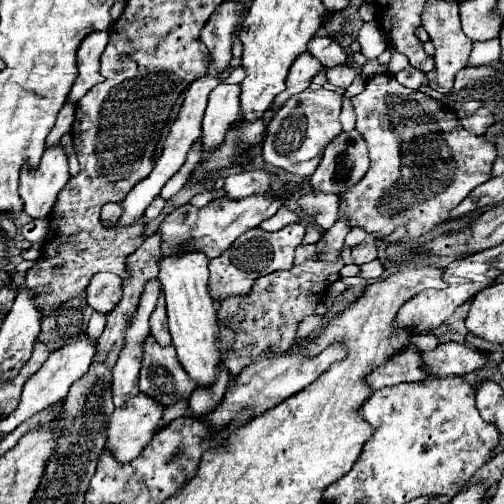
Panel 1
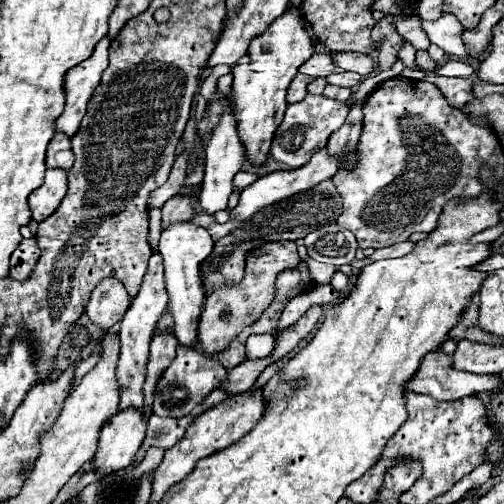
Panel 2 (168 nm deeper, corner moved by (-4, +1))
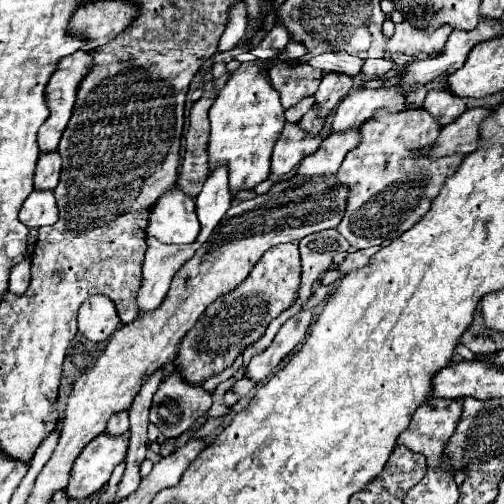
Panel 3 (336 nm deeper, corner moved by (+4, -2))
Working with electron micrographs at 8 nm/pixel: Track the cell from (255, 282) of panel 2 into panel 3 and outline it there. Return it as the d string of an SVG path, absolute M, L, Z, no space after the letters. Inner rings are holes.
M278 244L264 252L260 262L248 274L248 278L236 286L232 292L216 298L204 314L198 318L194 328L182 338L176 354L176 370L184 374L186 382L204 384L210 376L220 374L234 360L244 354L248 346L258 342L268 324L278 318L284 310L288 310L296 298L300 288L300 254L298 244Z

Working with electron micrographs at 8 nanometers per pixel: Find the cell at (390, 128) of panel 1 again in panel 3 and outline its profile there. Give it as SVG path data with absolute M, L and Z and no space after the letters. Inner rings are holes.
M406 108L398 114L376 110L376 116L360 126L362 142L348 152L348 158L338 170L340 182L348 186L348 206L338 232L352 248L368 248L386 244L408 228L412 228L438 196L444 180L454 174L462 162L462 154L446 158L414 156L414 148L432 146L440 134L440 126L424 108Z

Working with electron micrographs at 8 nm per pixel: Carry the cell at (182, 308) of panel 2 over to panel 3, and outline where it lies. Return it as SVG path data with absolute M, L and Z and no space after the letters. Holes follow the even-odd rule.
M174 184L166 194L158 198L150 212L150 224L148 224L148 236L156 236L160 242L166 244L188 244L196 240L196 234L200 232L200 222L196 218L196 198L188 196L178 184Z

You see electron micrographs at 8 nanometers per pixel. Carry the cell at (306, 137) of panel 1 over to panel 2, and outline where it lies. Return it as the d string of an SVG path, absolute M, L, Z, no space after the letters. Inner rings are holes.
M310 93L300 103L288 105L284 119L272 139L272 147L270 147L272 159L284 163L290 169L298 169L306 165L316 151L322 151L326 147L330 133L334 133L344 123L348 111L350 107L346 103L340 103L324 95L310 95Z

